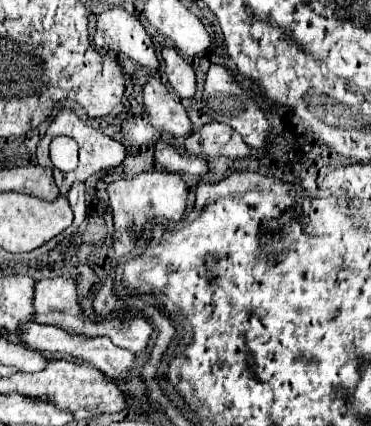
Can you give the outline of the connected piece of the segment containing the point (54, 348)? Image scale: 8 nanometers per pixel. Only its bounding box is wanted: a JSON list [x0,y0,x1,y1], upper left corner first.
[17,322,135,382]

